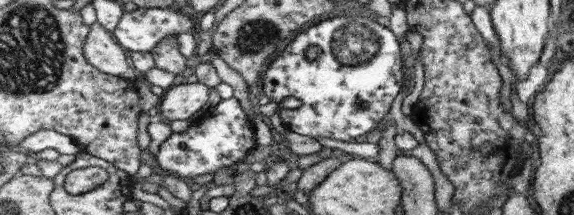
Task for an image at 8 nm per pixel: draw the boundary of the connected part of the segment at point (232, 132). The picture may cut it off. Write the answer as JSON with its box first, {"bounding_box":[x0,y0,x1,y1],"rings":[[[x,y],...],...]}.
{"bounding_box":[150,98,254,179],"rings":[[[236,98],[220,100],[209,109],[205,118],[199,119],[184,133],[172,133],[158,148],[150,161],[153,169],[170,173],[180,179],[194,179],[202,174],[212,174],[219,168],[233,168],[242,163],[248,151],[254,148],[253,123],[249,120]]]}

